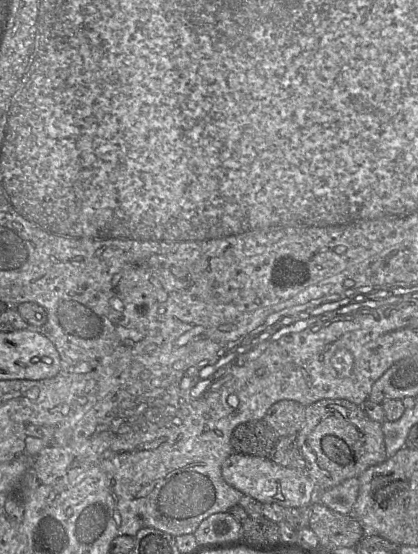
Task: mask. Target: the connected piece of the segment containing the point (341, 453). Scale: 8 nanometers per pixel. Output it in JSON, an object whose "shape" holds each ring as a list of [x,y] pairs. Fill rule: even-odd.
{"shape":[[[322,399],[306,406],[305,421],[297,434],[297,444],[306,463],[306,473],[316,483],[318,490],[332,488],[349,478],[358,478],[366,469],[388,458],[382,423],[370,419],[362,406],[345,399]]]}

